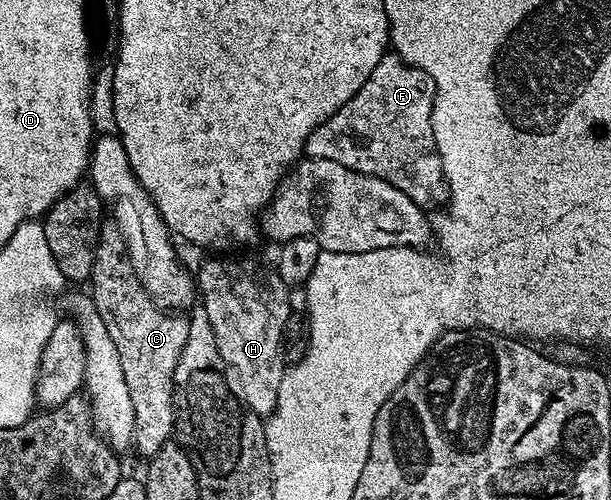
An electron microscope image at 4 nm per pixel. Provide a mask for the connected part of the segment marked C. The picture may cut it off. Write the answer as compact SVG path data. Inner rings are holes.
M112 219L100 226L91 285L92 302L106 323L106 331L110 331L110 339L114 339L114 347L118 347L122 375L126 375L126 387L130 387L130 403L134 403L134 449L144 459L151 459L174 437L174 367L178 367L182 347L186 347L188 317L179 317L179 312L161 307L144 289L131 265L122 231Z

